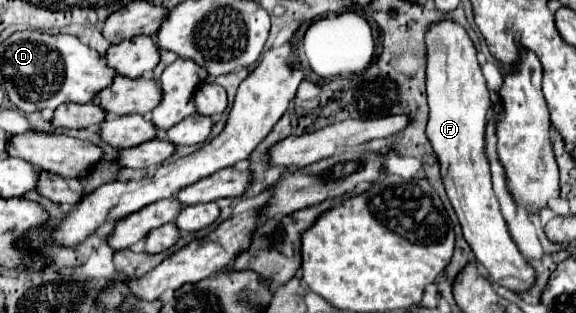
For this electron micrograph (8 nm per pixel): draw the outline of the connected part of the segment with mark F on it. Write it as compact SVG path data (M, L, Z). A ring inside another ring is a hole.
M440 20L436 24L430 24L426 30L426 52L428 52L428 62L426 62L426 90L428 90L428 104L430 104L430 118L428 118L428 140L434 146L434 152L440 160L442 166L442 180L446 186L446 194L458 214L464 240L468 242L470 250L474 252L476 260L488 270L488 278L492 284L504 286L512 292L524 292L534 284L534 270L528 264L528 260L520 254L518 246L514 244L512 236L508 234L506 222L500 214L500 206L496 200L496 194L492 190L492 178L490 178L490 164L484 154L484 128L486 128L486 118L488 118L488 108L490 108L490 98L488 98L488 88L486 80L482 76L480 64L476 60L476 48L474 42L470 40L468 32L454 20Z

